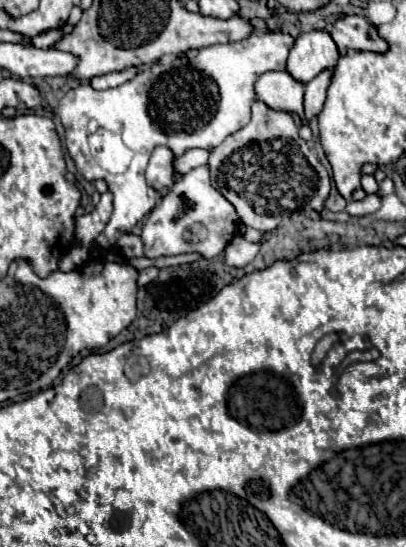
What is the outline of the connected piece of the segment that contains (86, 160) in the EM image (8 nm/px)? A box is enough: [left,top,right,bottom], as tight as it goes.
[57,18,295,248]

